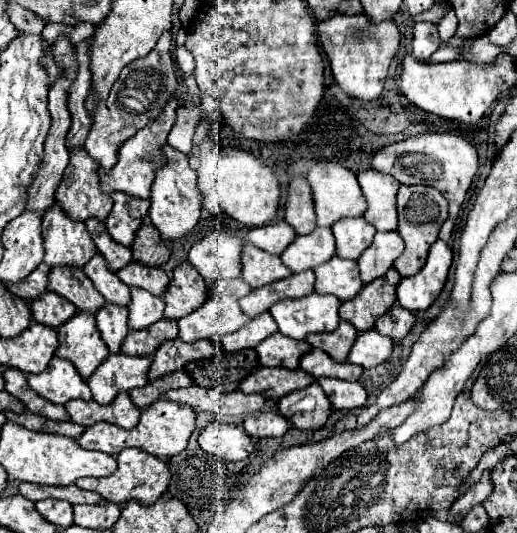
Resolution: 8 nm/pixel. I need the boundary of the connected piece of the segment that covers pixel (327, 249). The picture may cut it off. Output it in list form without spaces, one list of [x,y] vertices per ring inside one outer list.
[[[316,227],[310,235],[298,235],[298,239],[282,255],[282,263],[292,273],[300,273],[326,263],[334,253],[336,245],[332,229]]]

